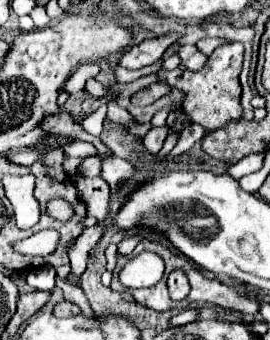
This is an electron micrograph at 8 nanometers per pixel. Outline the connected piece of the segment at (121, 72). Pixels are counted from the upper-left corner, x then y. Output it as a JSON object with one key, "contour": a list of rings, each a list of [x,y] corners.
{"contour":[[[162,59],[160,61],[156,61],[156,63],[152,63],[152,65],[148,65],[148,67],[144,67],[137,70],[129,70],[120,65],[115,68],[115,77],[116,81],[120,83],[129,83],[140,77],[158,73],[162,69]]]}

